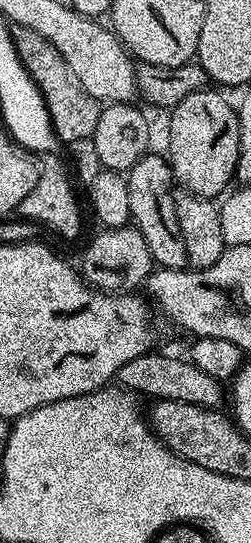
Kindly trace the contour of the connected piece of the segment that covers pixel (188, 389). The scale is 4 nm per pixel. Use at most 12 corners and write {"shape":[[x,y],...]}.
{"shape":[[148,351],[117,381],[155,401],[219,409],[220,382],[190,360]]}

